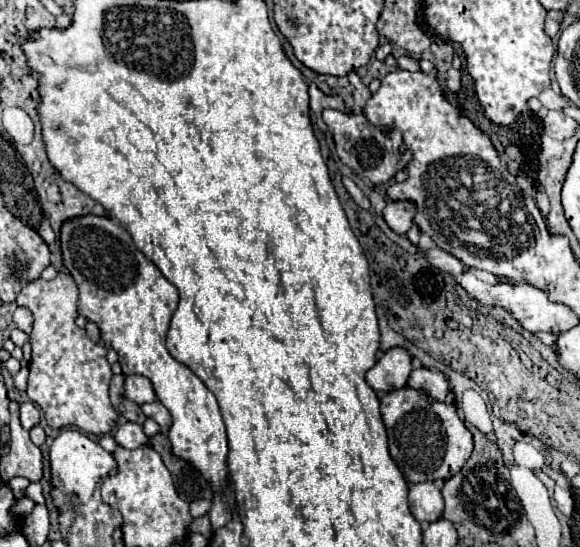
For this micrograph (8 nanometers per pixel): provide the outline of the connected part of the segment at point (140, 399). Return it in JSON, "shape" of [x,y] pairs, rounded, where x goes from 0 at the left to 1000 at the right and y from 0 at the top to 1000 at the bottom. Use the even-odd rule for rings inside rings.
{"shape":[[[222,686],[216,693],[216,726],[233,733],[236,740],[271,733],[264,700],[253,689],[247,689],[247,686]]]}

